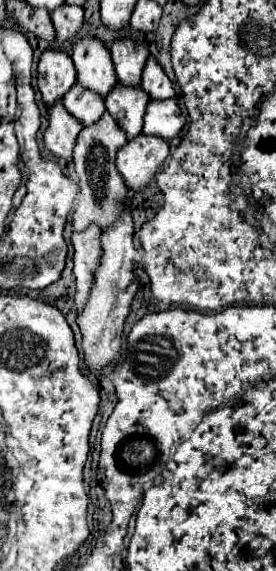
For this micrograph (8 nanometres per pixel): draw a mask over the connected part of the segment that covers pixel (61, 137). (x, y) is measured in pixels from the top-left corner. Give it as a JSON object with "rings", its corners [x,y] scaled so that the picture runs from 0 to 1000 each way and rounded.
{"rings":[[[199,177],[178,187],[178,219],[170,219],[163,233],[156,233],[163,257],[199,275],[228,275],[228,278],[257,282],[257,264],[264,264],[272,243],[279,243],[293,226],[301,226],[301,219],[286,215],[286,208],[272,208],[228,187],[221,177]]]}

